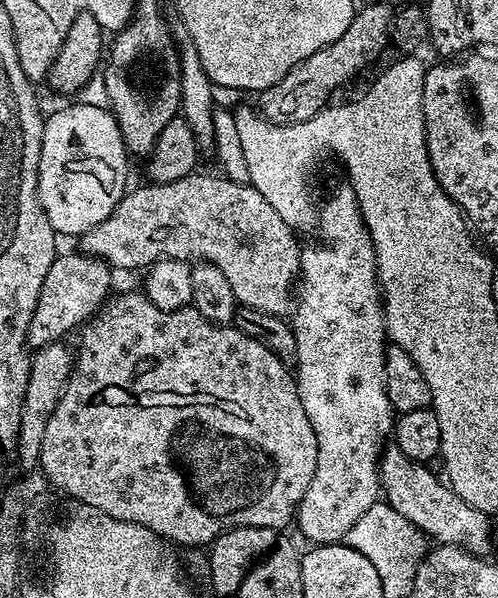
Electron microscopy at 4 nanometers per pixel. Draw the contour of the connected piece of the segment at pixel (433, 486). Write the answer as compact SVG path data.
M384 445L379 456L379 489L386 503L423 531L428 539L436 538L434 541L439 544L453 544L478 528L480 511L465 504L465 500L457 497L430 468L405 456L398 446Z

